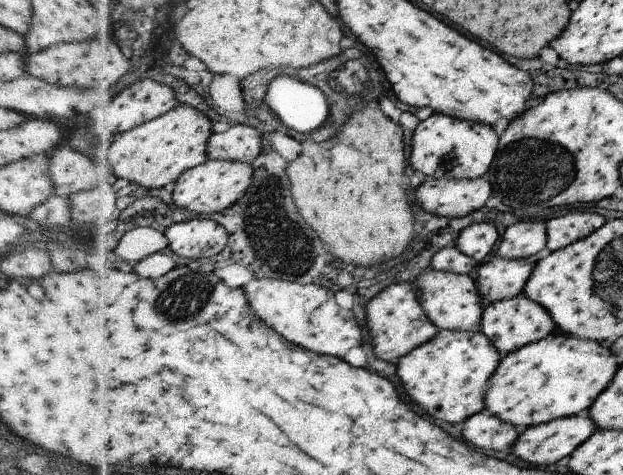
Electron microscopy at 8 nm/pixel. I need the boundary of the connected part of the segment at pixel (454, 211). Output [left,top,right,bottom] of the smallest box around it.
[414,177,492,218]

